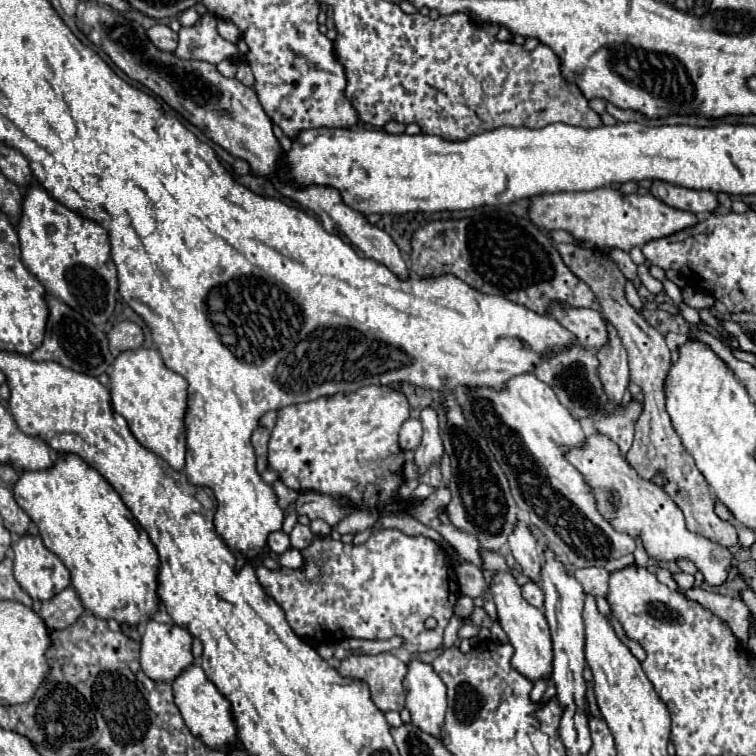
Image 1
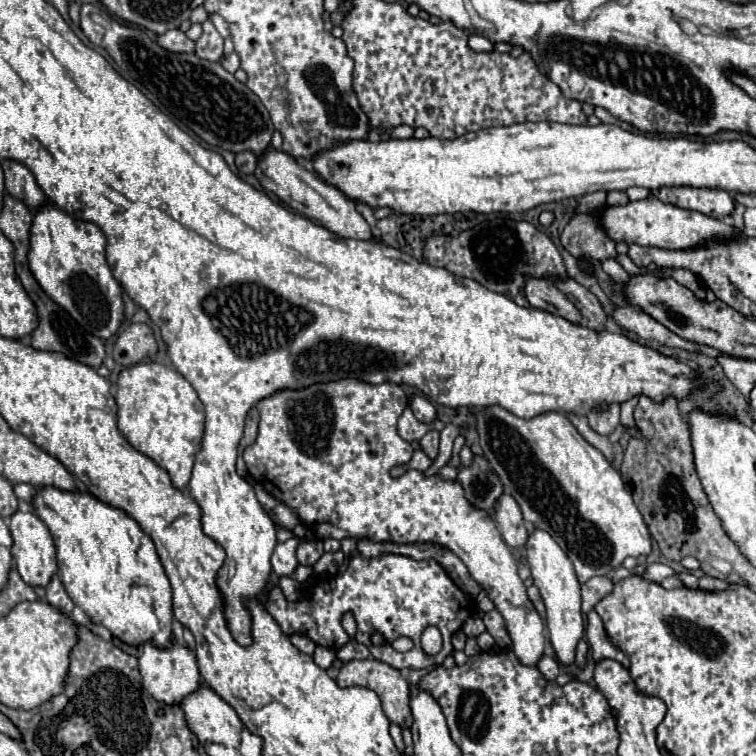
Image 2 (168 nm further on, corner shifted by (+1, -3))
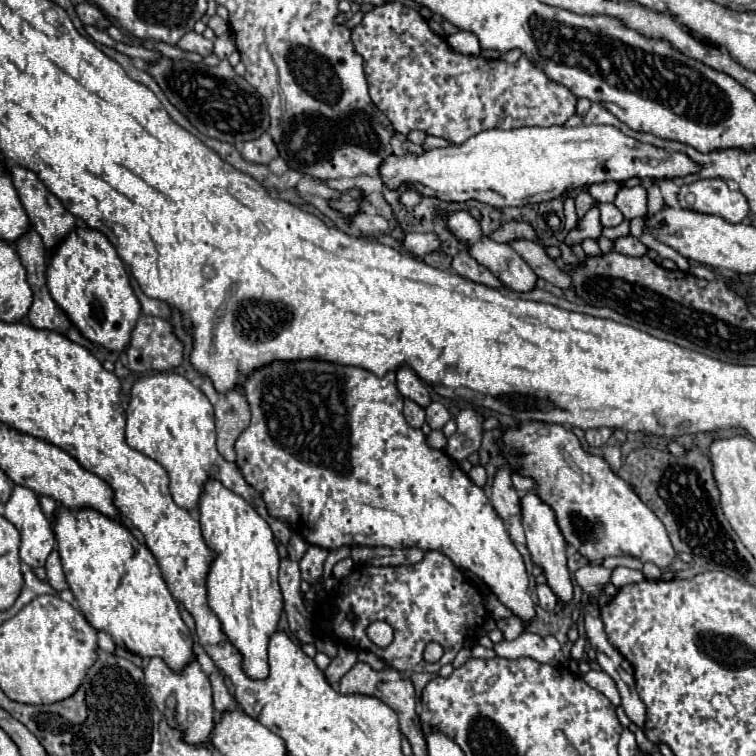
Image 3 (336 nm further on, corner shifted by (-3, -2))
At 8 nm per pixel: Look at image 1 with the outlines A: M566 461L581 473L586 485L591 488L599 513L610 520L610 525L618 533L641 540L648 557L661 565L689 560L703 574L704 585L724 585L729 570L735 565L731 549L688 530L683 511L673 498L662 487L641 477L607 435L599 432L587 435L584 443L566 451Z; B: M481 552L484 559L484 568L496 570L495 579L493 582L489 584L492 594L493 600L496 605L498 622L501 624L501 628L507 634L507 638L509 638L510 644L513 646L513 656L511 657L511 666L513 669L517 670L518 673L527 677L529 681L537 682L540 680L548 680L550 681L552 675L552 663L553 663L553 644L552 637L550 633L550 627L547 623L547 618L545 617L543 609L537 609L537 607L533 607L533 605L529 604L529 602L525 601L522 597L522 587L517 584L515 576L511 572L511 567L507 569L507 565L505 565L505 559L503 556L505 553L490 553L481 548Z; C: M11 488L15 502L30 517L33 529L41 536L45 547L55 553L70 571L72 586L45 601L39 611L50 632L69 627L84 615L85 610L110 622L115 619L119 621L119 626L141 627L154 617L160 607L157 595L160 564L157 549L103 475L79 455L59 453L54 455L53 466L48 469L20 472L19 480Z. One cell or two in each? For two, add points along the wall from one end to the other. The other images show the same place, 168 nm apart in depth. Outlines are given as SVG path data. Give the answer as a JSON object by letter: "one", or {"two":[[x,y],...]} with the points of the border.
{"A":"one","B":"one","C":{"two":[[72,586],[80,603],[86,609]]}}

